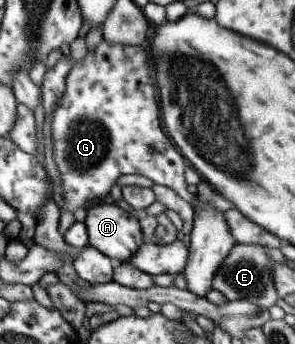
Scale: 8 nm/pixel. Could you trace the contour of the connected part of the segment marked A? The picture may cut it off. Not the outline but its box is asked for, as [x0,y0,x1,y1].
[85,204,146,263]

